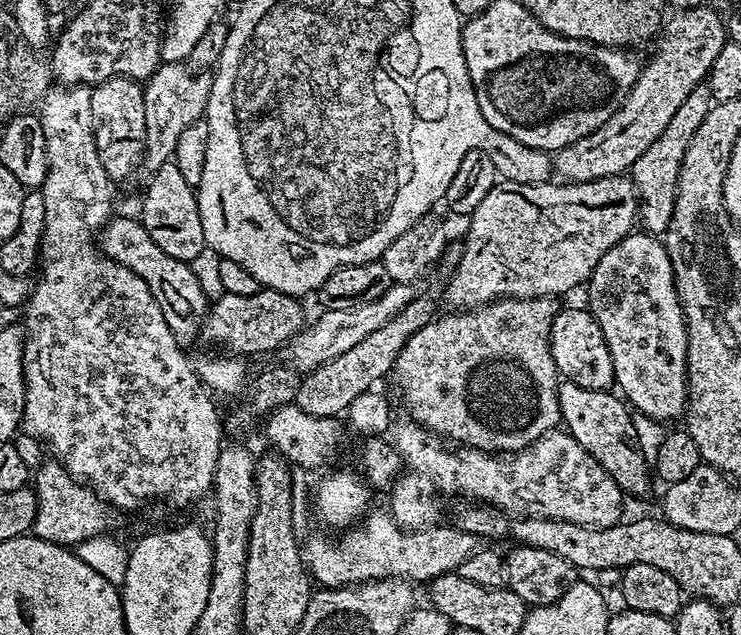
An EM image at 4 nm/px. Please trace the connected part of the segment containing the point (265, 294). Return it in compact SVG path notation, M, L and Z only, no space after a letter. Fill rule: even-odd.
M261 287L254 294L230 294L229 292L211 301L208 315L200 330L199 339L208 344L217 344L220 350L227 350L241 357L260 356L263 352L272 352L275 348L283 349L289 340L305 327L304 312L300 309L301 301L294 296L287 296L273 288Z

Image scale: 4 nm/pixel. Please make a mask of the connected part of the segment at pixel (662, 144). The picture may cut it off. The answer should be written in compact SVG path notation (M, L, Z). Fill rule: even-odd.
M707 83L694 86L690 95L678 106L674 118L670 118L666 130L654 138L653 144L634 162L630 169L630 179L636 194L640 197L638 224L649 234L663 234L670 226L670 218L674 214L674 202L678 194L678 174L682 170L682 158L686 158L686 146L690 146L690 138L694 138L694 130L702 126L702 118L710 114L714 101Z

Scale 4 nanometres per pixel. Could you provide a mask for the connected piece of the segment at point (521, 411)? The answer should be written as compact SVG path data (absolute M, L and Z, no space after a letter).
M539 296L529 300L493 300L490 304L483 304L477 308L467 310L452 310L449 316L437 315L422 330L418 330L408 339L406 346L396 359L394 377L396 384L400 387L400 396L404 399L404 408L409 417L421 424L428 432L434 436L439 436L445 441L456 446L466 448L477 448L489 454L503 454L506 452L521 452L526 446L530 446L538 438L542 438L547 432L553 431L561 423L560 403L556 397L556 385L558 383L558 373L556 363L550 354L550 326L554 322L558 308L549 297Z

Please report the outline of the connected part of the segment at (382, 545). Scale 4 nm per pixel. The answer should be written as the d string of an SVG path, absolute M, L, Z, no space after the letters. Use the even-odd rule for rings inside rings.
M372 510L351 525L341 535L345 535L341 540L313 535L303 545L302 552L311 579L326 588L347 588L350 584L363 584L366 580L430 582L436 576L457 571L462 562L478 550L477 536L455 526L447 528L439 524L409 530L401 528L387 511Z

